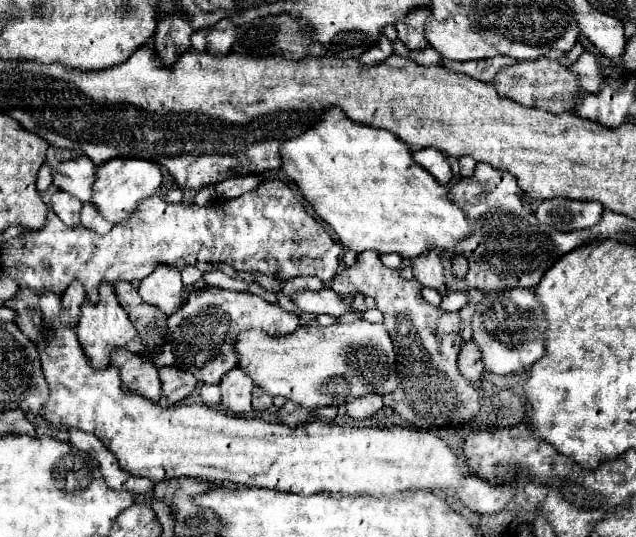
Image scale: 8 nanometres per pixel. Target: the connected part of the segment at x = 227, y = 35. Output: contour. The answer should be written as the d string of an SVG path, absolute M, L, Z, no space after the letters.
M220 20L208 32L208 52L212 54L228 54L236 42L236 24L230 20Z

